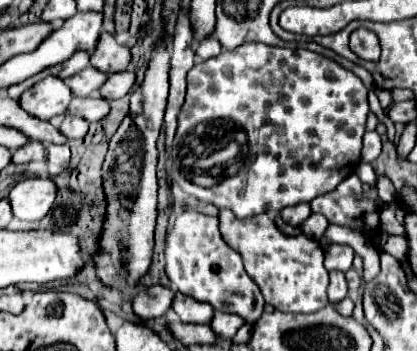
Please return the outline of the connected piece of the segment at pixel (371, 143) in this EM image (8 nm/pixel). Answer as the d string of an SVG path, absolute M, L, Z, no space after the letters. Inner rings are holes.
M365 132L361 162L373 162L381 154L381 138L377 132Z

